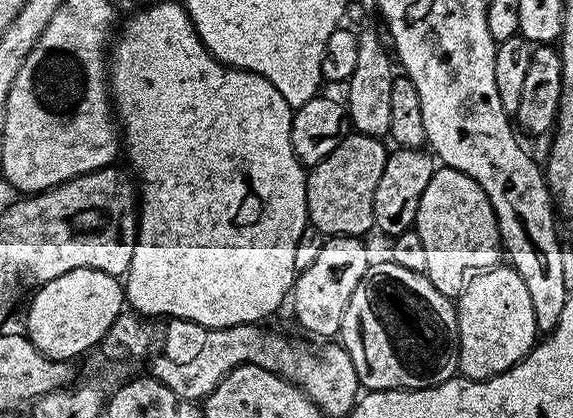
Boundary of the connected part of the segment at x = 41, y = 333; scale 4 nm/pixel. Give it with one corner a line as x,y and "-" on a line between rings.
78,268
69,270
69,274
61,274
61,278
53,278
49,282
38,285
34,289
35,297
31,300
31,305
27,308
27,328
25,334
45,354
50,360
74,361
74,356
79,356
82,352
94,349
103,341
103,335
113,326
116,318
123,315
125,311
125,288
120,277
110,276
101,270
89,270
88,268

